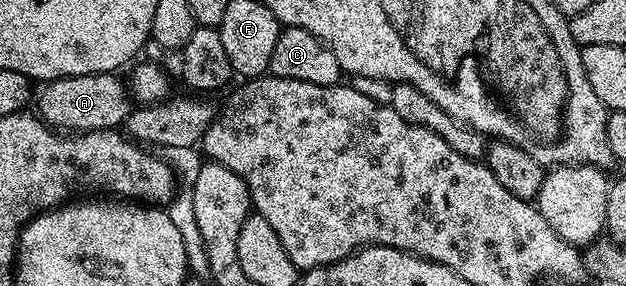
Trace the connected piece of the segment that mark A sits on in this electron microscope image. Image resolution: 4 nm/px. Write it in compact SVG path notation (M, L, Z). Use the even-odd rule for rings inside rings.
M92 73L78 77L60 77L48 82L36 98L36 112L46 125L58 131L90 133L124 126L131 112L131 93L117 73Z

